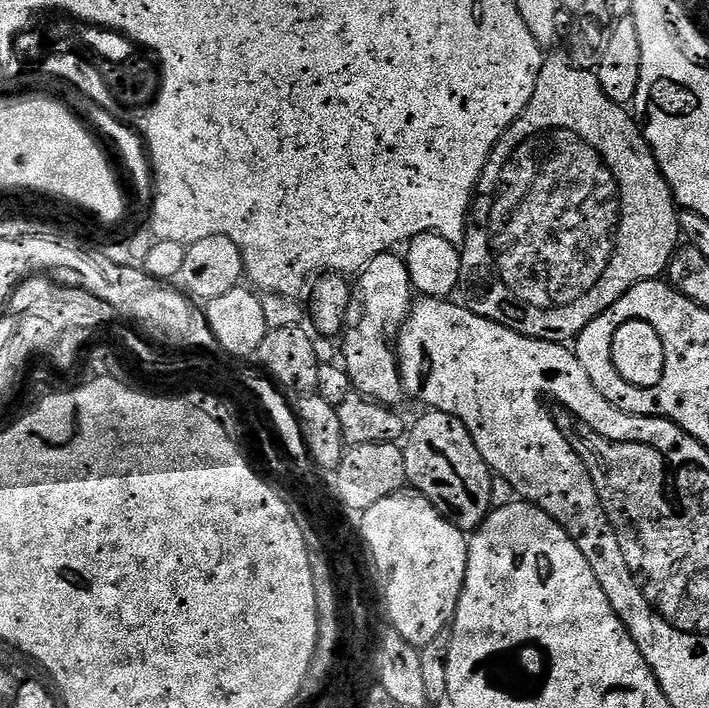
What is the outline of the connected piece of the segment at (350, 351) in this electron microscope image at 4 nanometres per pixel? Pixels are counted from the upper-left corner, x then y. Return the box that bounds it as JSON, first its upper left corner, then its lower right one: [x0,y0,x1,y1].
[342,251,414,406]

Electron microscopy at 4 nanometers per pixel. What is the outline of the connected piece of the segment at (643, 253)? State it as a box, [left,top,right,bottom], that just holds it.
[460,55,681,344]

